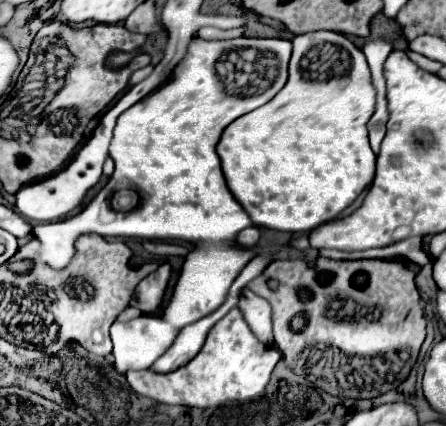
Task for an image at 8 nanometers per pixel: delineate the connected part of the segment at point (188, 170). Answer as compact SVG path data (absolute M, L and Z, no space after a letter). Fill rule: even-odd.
M194 38L188 46L188 54L172 72L172 78L148 94L144 100L128 108L116 122L114 138L110 144L110 158L116 164L116 170L108 184L98 192L98 196L76 216L34 226L32 234L42 242L40 258L52 268L60 270L68 266L74 256L74 242L80 234L96 232L100 236L130 236L130 238L151 238L160 240L179 240L198 244L184 260L174 294L168 306L162 310L162 316L140 315L129 322L114 322L110 328L112 344L114 344L114 368L124 374L126 370L146 370L150 368L176 340L178 332L210 312L214 312L228 294L232 280L240 274L240 270L252 260L252 252L242 252L236 246L238 230L252 226L250 216L240 206L240 202L232 196L226 186L220 158L216 154L216 144L220 140L222 130L234 122L236 118L260 108L270 102L288 82L288 60L290 60L290 40L280 38L236 38L236 40L202 40ZM232 70L236 70L236 94L232 94ZM120 188L138 190L142 202L138 208L130 212L116 212L110 206L112 192Z

